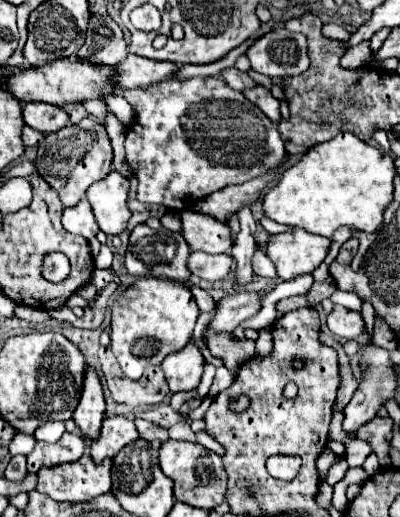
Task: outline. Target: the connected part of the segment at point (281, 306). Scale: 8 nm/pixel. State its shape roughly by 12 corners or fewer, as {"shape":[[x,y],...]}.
{"shape":[[306,295],[288,297],[276,303],[278,313],[306,307]]}

